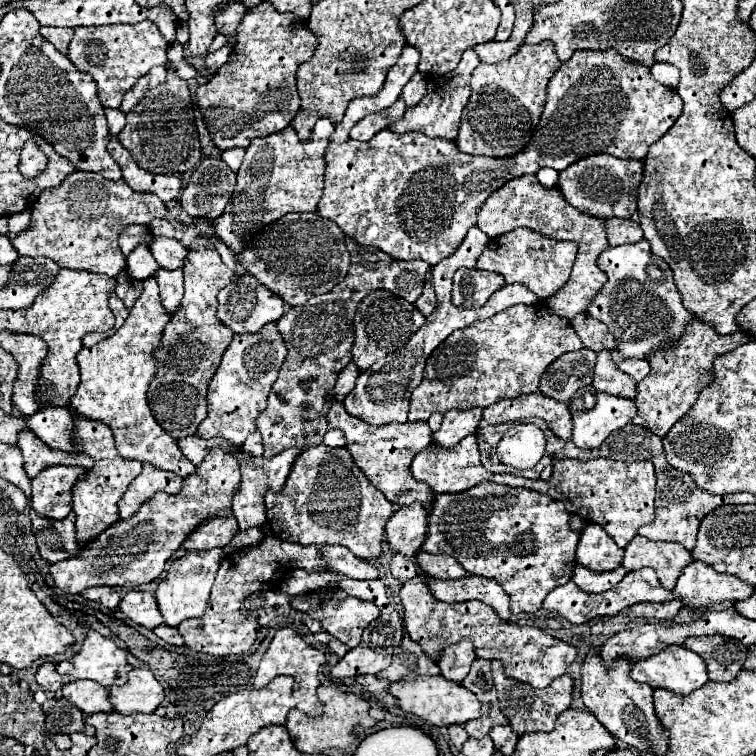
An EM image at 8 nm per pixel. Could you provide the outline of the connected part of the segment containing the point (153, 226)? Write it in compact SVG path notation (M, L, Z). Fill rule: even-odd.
M155 218L155 220L151 220L151 224L149 224L149 232L153 234L153 236L167 236L167 238L173 238L175 236L175 228L165 220L165 218Z

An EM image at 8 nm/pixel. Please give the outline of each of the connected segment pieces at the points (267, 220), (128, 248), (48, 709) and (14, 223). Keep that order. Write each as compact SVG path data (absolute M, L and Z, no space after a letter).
M323 118L317 120L313 128L313 140L307 144L299 142L293 128L285 128L283 132L275 132L275 136L267 136L263 140L253 140L237 172L237 186L231 196L231 204L227 204L223 216L215 218L211 224L215 236L225 242L233 254L241 254L251 234L257 234L263 230L263 226L279 220L287 212L317 210L319 196L323 194L323 152L329 144L331 132L333 124Z
M127 226L123 232L121 232L121 252L123 256L129 256L133 252L133 248L139 244L139 242L151 242L151 234L147 232L145 226Z
M51 698L43 706L45 718L47 718L47 730L53 734L73 734L73 732L85 732L85 720L83 712L75 708L65 698Z
M29 212L9 216L9 222L11 222L11 236L9 236L9 238L17 236L21 230L25 230L25 228L27 228L27 224L29 224L29 220L31 220L31 214L29 214Z

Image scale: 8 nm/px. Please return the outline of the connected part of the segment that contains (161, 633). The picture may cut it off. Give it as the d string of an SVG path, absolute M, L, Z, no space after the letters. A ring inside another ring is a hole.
M159 626L153 630L155 636L159 636L163 642L167 644L173 644L173 646L183 646L183 638L181 634L177 632L177 628L169 628L169 626Z

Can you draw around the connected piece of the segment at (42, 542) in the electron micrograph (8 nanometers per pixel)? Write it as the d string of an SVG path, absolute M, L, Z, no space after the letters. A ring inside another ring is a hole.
M31 510L31 522L39 552L49 564L73 558L81 550L81 544L77 542L73 512L65 520L43 520L37 512Z

